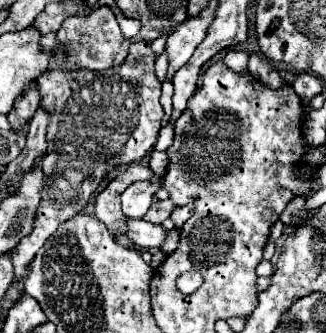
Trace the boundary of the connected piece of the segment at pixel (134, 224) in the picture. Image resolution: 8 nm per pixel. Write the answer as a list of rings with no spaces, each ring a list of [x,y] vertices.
[[[126,217],[126,237],[132,243],[136,243],[136,247],[148,249],[148,247],[160,247],[166,237],[166,231],[160,225],[148,223],[144,219]]]

